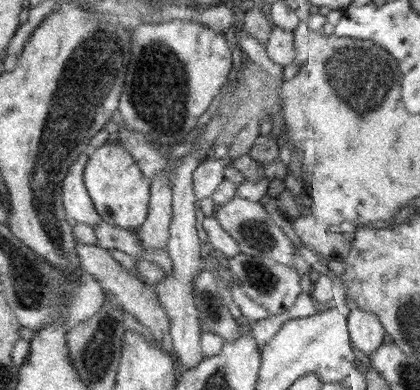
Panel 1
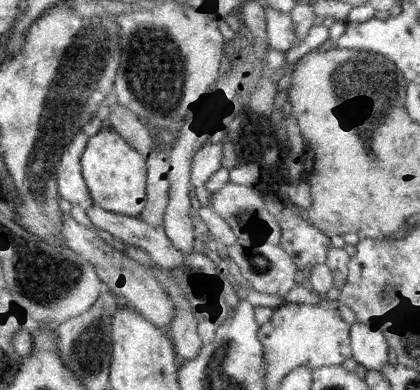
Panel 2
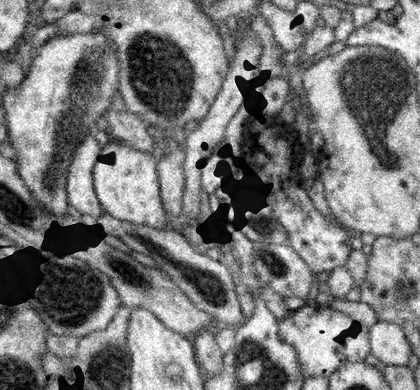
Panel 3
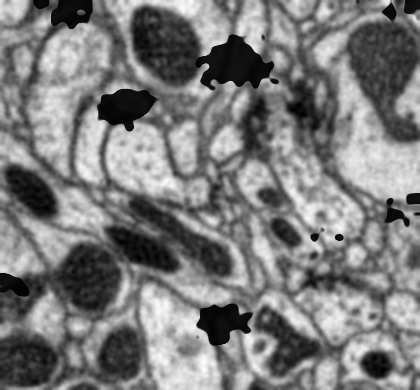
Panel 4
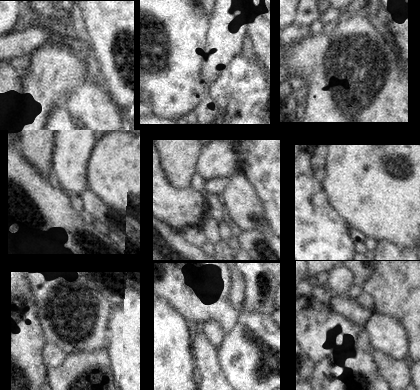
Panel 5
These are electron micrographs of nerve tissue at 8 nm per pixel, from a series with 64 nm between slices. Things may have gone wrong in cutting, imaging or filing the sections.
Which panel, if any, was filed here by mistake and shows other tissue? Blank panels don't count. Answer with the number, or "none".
none

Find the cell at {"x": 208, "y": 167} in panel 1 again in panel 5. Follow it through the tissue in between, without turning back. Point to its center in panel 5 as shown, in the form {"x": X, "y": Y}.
{"x": 219, "y": 159}

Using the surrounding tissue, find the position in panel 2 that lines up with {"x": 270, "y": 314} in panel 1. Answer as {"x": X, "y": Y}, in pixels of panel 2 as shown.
{"x": 267, "y": 301}

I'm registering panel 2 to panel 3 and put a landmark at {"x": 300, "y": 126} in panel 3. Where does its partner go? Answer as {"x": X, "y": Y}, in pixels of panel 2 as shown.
{"x": 290, "y": 123}

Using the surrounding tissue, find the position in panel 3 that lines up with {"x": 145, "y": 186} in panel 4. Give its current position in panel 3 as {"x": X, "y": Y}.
{"x": 134, "y": 209}

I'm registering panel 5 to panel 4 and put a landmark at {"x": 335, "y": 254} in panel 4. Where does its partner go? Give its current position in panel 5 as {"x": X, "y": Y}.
{"x": 320, "y": 272}

